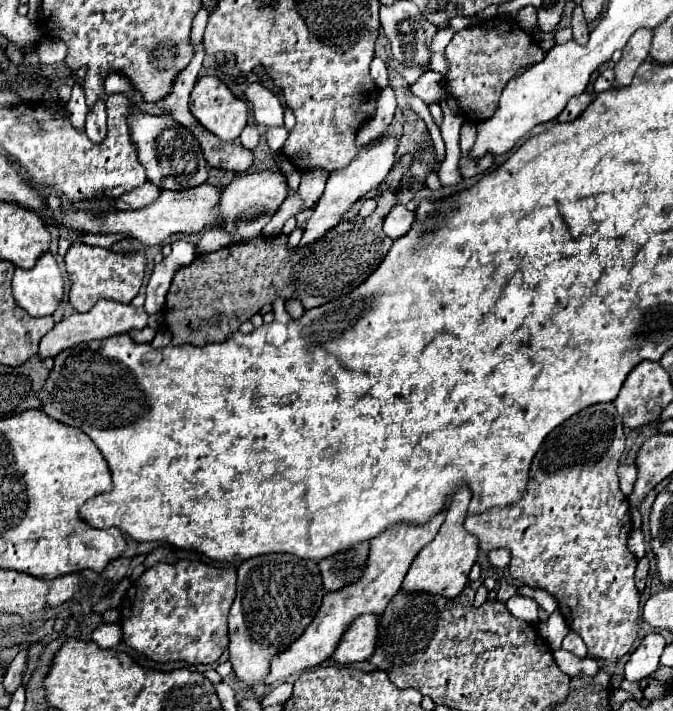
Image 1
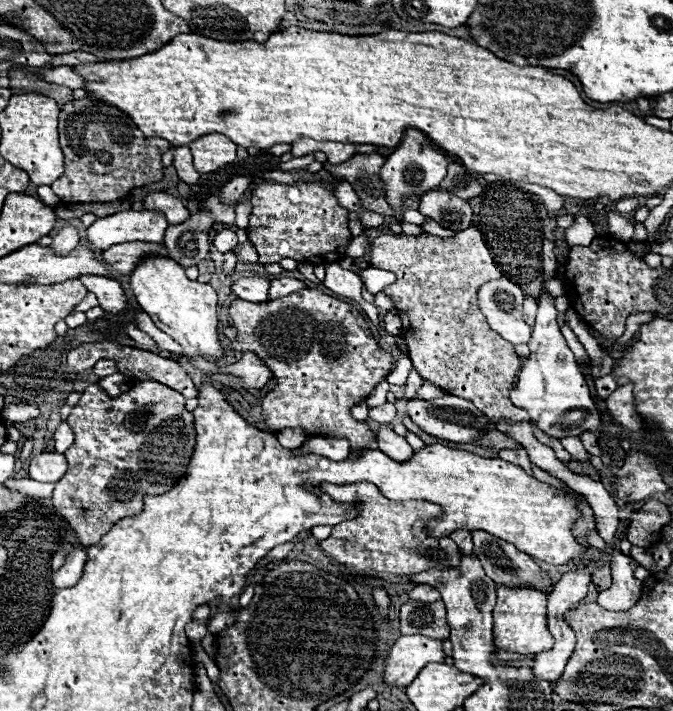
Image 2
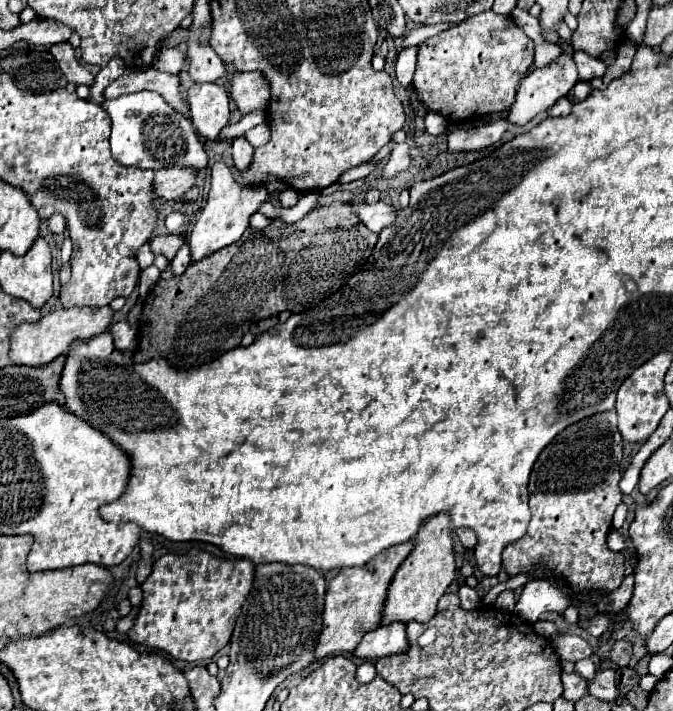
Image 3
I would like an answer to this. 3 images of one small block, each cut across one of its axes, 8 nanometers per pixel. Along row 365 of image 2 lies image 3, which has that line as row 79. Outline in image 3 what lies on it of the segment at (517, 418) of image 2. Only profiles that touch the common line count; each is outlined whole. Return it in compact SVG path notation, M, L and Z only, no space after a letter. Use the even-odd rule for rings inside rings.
M486 10L418 44L414 88L428 112L440 112L450 122L462 122L510 108L532 60L534 42L514 20Z

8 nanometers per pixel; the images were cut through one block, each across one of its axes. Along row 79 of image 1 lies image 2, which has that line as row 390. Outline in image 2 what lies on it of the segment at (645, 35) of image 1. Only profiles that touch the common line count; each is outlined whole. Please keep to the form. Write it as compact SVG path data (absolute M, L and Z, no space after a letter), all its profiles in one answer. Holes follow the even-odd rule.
M628 382L624 386L618 386L608 398L606 398L606 408L612 416L612 420L630 432L636 432L642 428L642 418L638 416L634 408L634 396L632 396L634 384Z

